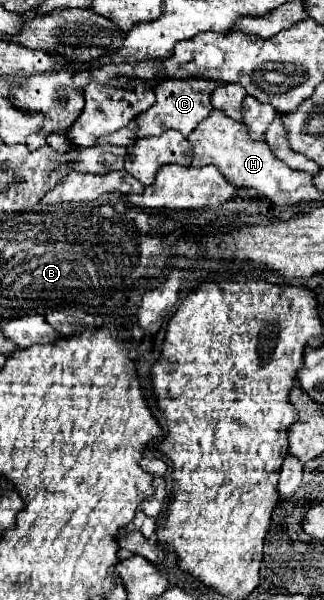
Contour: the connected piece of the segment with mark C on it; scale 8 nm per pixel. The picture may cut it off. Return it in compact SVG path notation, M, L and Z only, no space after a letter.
M189 78L189 80L165 80L165 82L159 82L153 90L155 90L155 104L145 110L143 114L135 116L135 140L141 140L141 138L147 138L147 136L157 136L157 134L163 134L163 130L179 130L183 136L189 136L191 130L203 120L207 118L207 114L213 110L209 98L211 98L211 92L221 86L223 82L219 80L205 80L205 78Z

